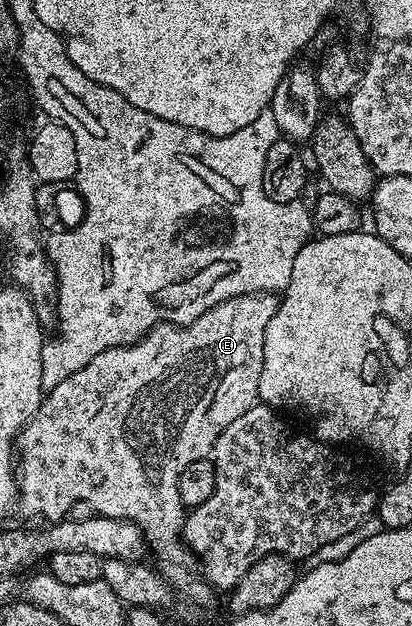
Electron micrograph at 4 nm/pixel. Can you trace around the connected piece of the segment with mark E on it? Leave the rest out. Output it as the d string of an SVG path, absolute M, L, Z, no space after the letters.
M251 294L249 296L237 296L236 298L228 298L224 302L220 302L216 306L212 306L212 310L208 310L204 314L200 314L200 318L196 318L191 324L168 324L165 322L159 322L155 324L153 330L148 333L147 336L141 336L135 344L121 344L115 348L109 348L104 350L104 354L96 354L96 358L92 358L92 362L88 362L88 366L84 366L80 370L76 370L76 374L72 374L68 378L64 378L64 382L60 382L60 386L49 389L43 395L42 405L36 410L36 414L30 421L22 427L22 431L18 433L16 437L16 479L18 481L18 503L17 507L19 509L23 508L30 516L43 516L43 521L46 522L57 522L67 515L66 512L70 507L73 506L74 500L86 500L87 509L93 510L97 515L107 516L108 518L120 518L121 520L127 520L132 522L137 526L138 529L144 534L146 543L148 545L149 551L154 552L153 563L156 565L157 571L160 573L163 580L173 588L175 593L187 596L190 600L195 600L198 604L206 604L210 600L210 592L212 593L211 585L207 584L205 579L200 575L199 569L196 567L195 560L196 557L189 548L186 547L182 539L182 526L186 523L186 518L188 515L188 509L180 502L180 492L178 490L178 479L180 478L180 473L184 471L184 466L189 466L191 462L196 462L197 460L205 460L207 457L213 453L214 443L216 438L220 438L220 434L224 434L224 430L228 426L232 426L232 422L236 422L236 418L240 418L240 414L244 414L244 410L248 410L253 404L259 403L258 398L258 387L260 386L260 370L264 370L264 330L268 330L268 322L272 322L272 314L276 314L278 309L279 297L274 294Z

